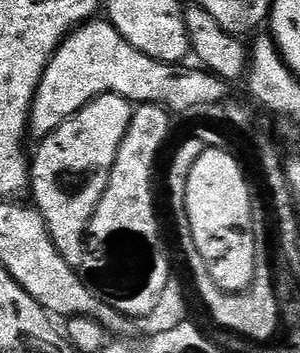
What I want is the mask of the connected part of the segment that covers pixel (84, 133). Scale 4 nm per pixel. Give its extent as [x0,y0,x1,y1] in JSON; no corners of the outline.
[31,92,134,265]

